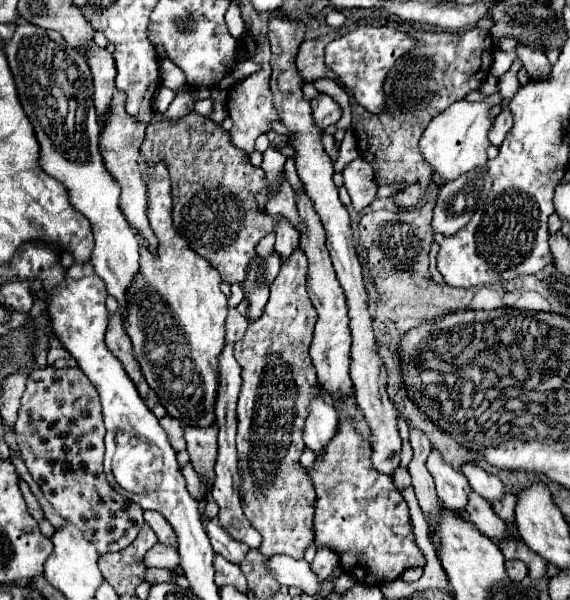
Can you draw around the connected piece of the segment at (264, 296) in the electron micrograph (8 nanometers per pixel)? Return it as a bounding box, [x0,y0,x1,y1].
[243,253,281,321]

